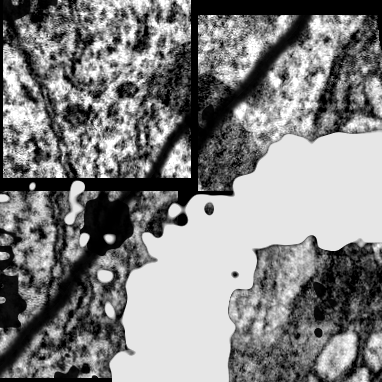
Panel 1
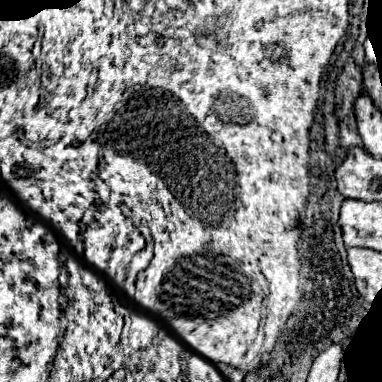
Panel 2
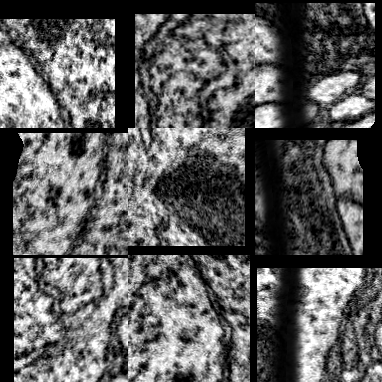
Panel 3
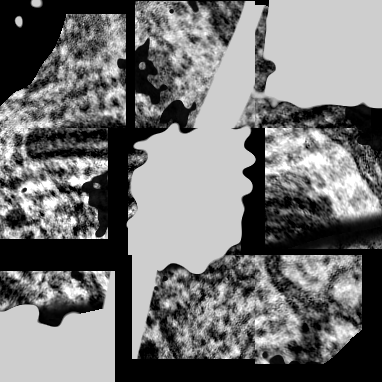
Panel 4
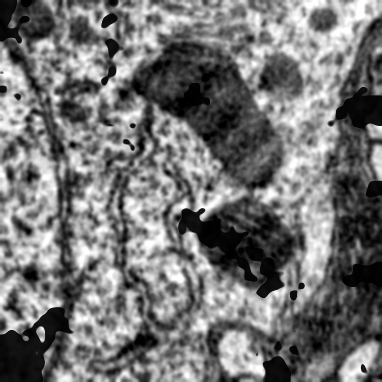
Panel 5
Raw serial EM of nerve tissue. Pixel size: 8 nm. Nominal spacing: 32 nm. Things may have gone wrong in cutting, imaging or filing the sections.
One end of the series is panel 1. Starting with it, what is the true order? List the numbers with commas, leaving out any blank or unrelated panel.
1, 2, 5, 3, 4

